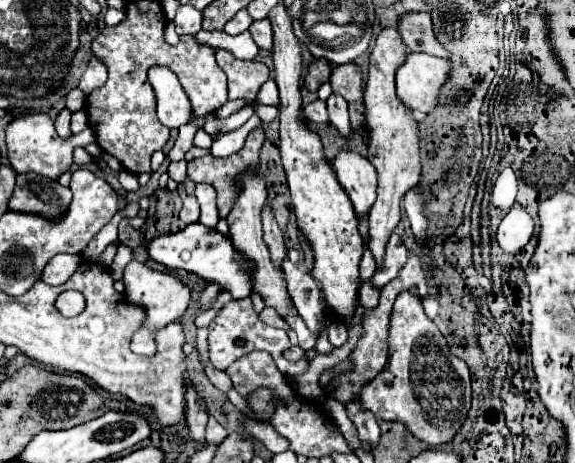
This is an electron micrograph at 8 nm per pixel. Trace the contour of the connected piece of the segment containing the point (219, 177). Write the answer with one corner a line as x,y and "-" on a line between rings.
253,129
245,141
245,147
231,157
217,159
213,155
205,155
201,159
189,161
187,175
195,183
209,183
217,191
217,211
219,217
225,219
229,209
233,207
233,201
237,199
237,183
233,183
233,177
241,171
245,171
251,165
259,163
259,149
265,141
265,135
261,129

